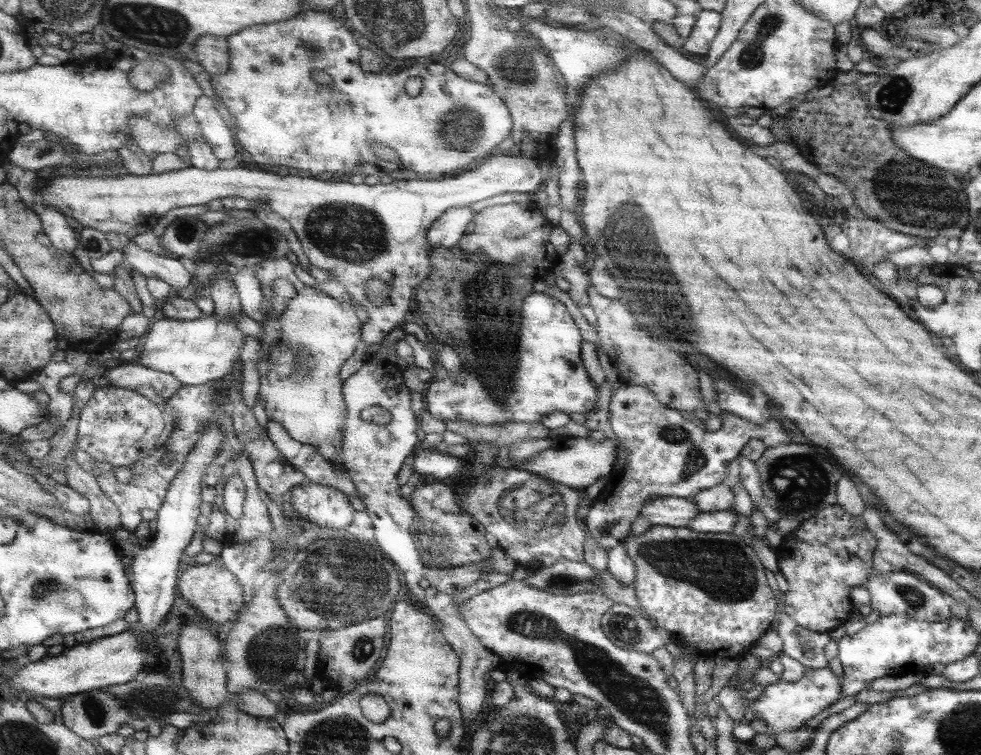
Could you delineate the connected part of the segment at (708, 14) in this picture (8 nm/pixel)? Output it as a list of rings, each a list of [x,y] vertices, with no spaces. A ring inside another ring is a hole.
[[[707,10],[699,11],[690,33],[684,39],[682,47],[691,54],[703,55],[719,25],[720,13]]]

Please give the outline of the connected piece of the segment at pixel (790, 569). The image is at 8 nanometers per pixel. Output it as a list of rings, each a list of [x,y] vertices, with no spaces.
[[[834,505],[826,506],[818,510],[814,515],[811,515],[807,520],[801,521],[797,527],[791,532],[779,537],[779,542],[775,545],[776,557],[779,574],[787,581],[788,589],[782,593],[782,612],[784,612],[797,626],[810,631],[811,633],[826,633],[836,627],[841,626],[848,621],[850,610],[852,609],[852,602],[850,601],[849,591],[854,586],[861,586],[865,584],[866,578],[870,575],[872,570],[872,556],[876,547],[876,538],[866,529],[866,526],[861,522],[859,516],[851,516],[847,514],[840,506]]]

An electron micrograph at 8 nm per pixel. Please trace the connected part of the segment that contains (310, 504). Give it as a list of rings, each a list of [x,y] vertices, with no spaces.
[[[304,483],[293,490],[290,510],[313,526],[337,530],[352,524],[356,512],[345,492],[320,483]]]

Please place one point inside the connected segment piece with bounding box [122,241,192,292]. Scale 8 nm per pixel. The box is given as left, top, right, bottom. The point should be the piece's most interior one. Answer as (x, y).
(164, 268)

